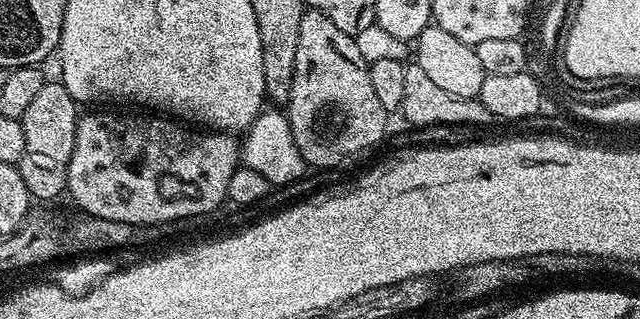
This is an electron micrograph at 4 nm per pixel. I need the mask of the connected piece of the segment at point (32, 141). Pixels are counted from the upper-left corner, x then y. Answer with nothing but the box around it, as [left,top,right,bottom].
[19,81,78,200]

